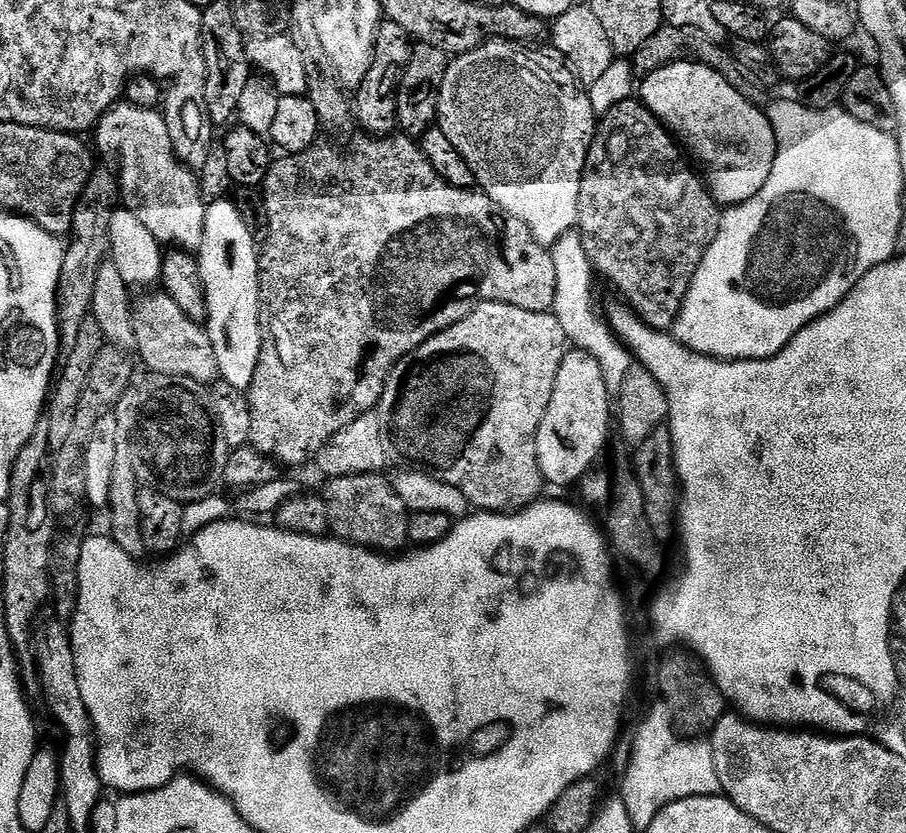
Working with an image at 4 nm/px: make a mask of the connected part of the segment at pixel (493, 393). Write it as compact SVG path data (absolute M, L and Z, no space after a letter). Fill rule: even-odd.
M482 304L479 308L475 309L461 324L454 325L453 328L449 328L446 331L446 340L442 338L442 342L450 342L450 346L446 346L447 352L458 352L456 346L460 344L460 340L474 352L484 352L486 358L484 362L488 364L488 370L492 372L486 372L488 378L482 380L482 406L478 406L480 410L472 410L472 416L466 416L466 418L460 418L460 432L466 434L466 430L476 430L474 434L474 440L472 442L478 442L478 448L404 448L399 454L401 457L405 452L408 452L407 456L403 458L409 465L415 466L419 471L424 472L427 476L433 476L438 482L442 482L446 486L454 486L454 490L458 490L465 498L468 499L469 505L473 509L480 512L491 512L493 514L517 514L523 512L525 509L532 507L541 499L540 491L546 488L546 481L544 475L540 472L540 464L537 461L536 454L536 435L538 430L542 426L544 421L544 415L546 410L552 407L552 395L556 393L556 382L560 378L560 370L566 363L566 351L564 352L564 344L566 345L566 337L564 335L564 327L558 322L558 318L552 312L531 312L530 310L518 310L518 306L506 306L505 304Z

